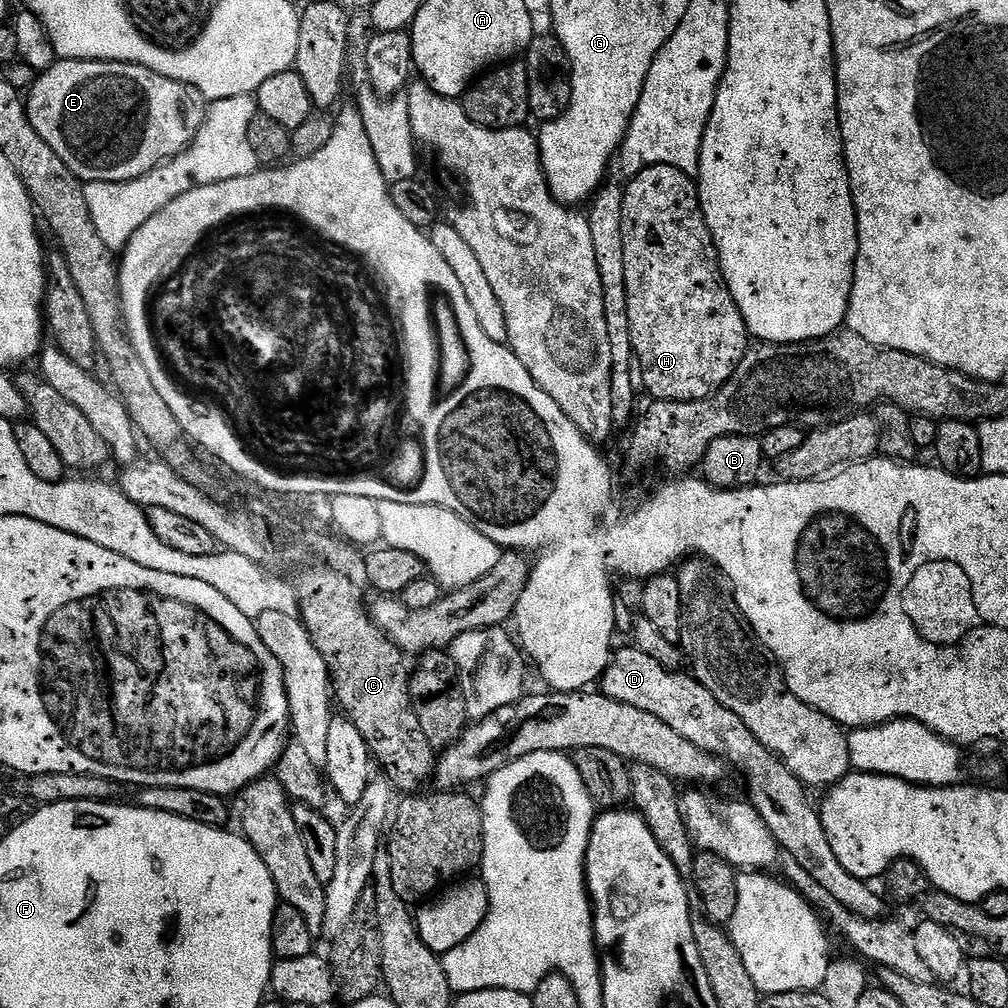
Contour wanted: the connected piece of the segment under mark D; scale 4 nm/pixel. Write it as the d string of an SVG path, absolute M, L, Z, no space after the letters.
M629 646L629 648L622 649L621 652L619 649L608 661L602 677L602 691L612 700L630 706L638 706L638 710L646 710L646 714L654 714L658 718L662 718L662 722L666 722L666 726L670 726L670 730L674 730L674 734L682 734L682 738L694 742L694 746L698 746L698 750L706 750L706 754L714 754L719 760L724 761L725 765L732 767L733 764L740 771L741 778L748 783L747 803L752 804L754 810L758 810L762 822L766 822L766 826L770 826L770 834L774 834L774 838L780 843L780 851L792 856L794 862L798 862L798 866L802 866L802 870L806 870L806 874L810 874L810 878L814 878L814 882L818 882L818 886L822 886L822 890L826 890L826 894L830 894L842 906L846 906L846 910L867 920L881 919L885 915L885 897L883 895L880 897L872 889L871 883L859 880L846 870L846 866L842 866L842 862L838 862L834 850L830 850L830 838L826 838L826 830L822 826L822 818L817 805L815 803L812 805L808 801L809 789L805 784L774 753L766 750L766 746L762 746L762 742L758 742L758 738L754 738L754 734L750 734L746 722L742 722L742 718L738 718L738 714L734 714L734 710L726 710L726 706L722 706L722 702L718 702L718 698L714 698L714 694L710 694L710 690L706 690L706 686L697 682L695 676L691 674L683 676L682 673L683 671L680 670L669 670L658 666L658 662L654 662L654 658L642 654L640 648Z

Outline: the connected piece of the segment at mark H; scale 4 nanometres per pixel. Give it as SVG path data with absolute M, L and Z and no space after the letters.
M655 164L631 177L624 188L622 202L622 246L626 254L632 350L643 391L645 388L652 400L674 402L701 400L714 394L731 378L738 362L749 352L750 333L724 283L720 256L702 214L697 181L665 164Z

